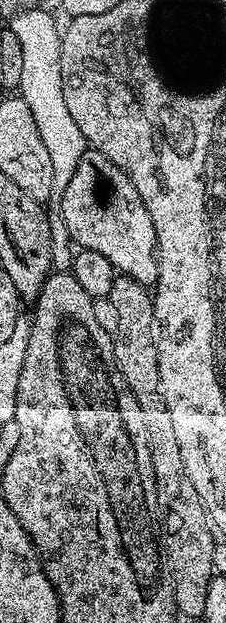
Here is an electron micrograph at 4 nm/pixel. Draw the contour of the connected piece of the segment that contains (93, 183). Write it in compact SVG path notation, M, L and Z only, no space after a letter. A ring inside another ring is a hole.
M86 150L72 169L59 202L61 218L68 234L80 249L105 256L115 268L143 266L156 251L154 225L150 213L125 172L94 150Z

